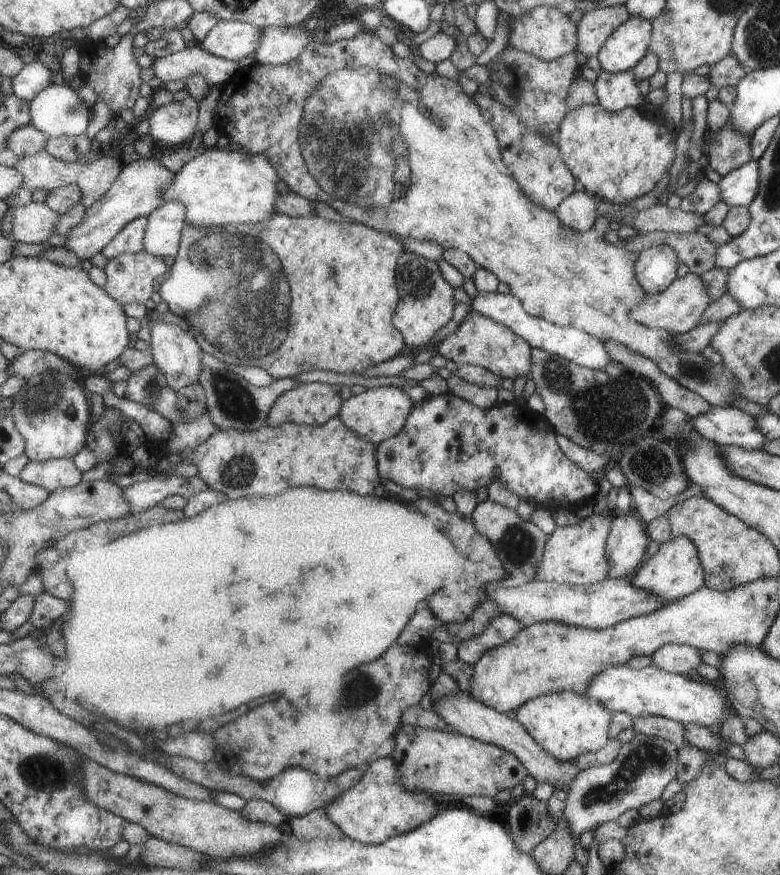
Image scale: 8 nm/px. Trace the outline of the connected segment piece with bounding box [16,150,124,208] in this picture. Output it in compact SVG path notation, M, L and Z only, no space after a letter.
M48 150L38 152L38 154L24 154L19 159L20 161L16 164L16 168L20 169L22 174L24 174L24 188L28 188L32 192L35 190L52 191L70 184L80 184L85 195L82 202L86 208L94 206L98 200L105 197L124 171L120 160L116 160L114 156L110 155L85 164L61 160L56 158L54 154L50 154Z

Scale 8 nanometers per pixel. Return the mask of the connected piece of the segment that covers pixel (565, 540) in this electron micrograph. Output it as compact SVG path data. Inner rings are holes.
M616 478L608 497L608 510L602 514L591 513L576 526L557 527L546 542L542 561L538 564L536 581L553 581L562 585L591 585L607 579L610 571L606 558L610 523L614 517L614 506L620 492L620 481Z

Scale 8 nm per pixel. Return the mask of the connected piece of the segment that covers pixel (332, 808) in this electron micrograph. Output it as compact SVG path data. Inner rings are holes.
M392 757L373 758L364 769L364 775L352 788L338 794L324 808L326 816L345 836L363 844L382 844L388 838L410 832L438 815L434 800L426 792L410 792L402 788Z

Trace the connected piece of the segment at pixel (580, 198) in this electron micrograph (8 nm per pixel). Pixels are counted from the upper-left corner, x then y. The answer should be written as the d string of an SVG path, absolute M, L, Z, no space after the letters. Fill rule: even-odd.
M576 190L555 209L555 213L566 228L572 228L578 234L588 232L598 218L596 200L585 190Z

